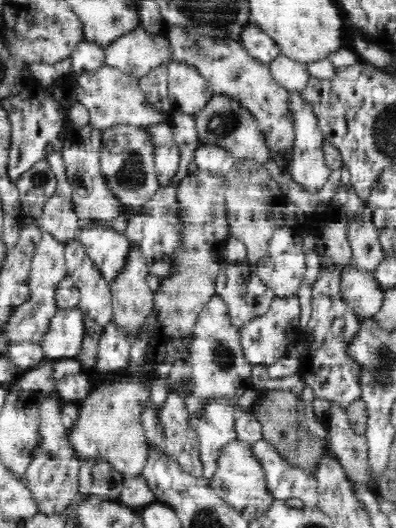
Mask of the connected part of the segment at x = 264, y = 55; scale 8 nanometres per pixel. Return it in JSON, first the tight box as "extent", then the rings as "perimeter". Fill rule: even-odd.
{"extent":[238,23,279,64],"perimeter":[[[247,23],[238,39],[253,59],[268,64],[279,55],[279,45],[269,38],[259,27]]]}

